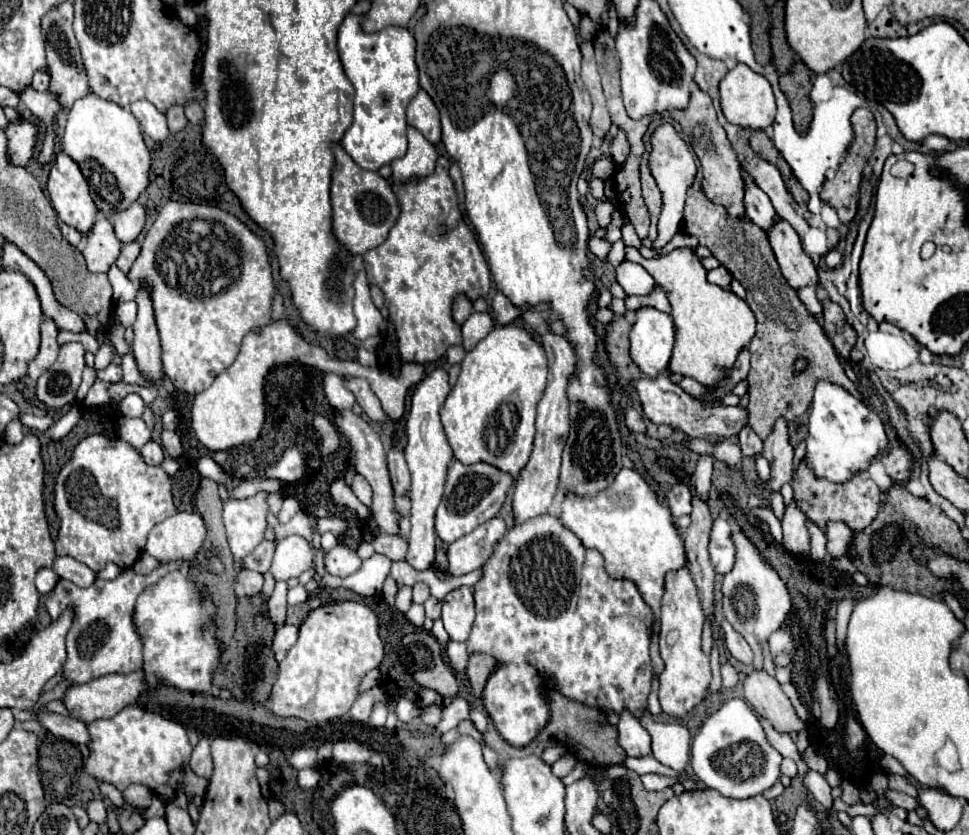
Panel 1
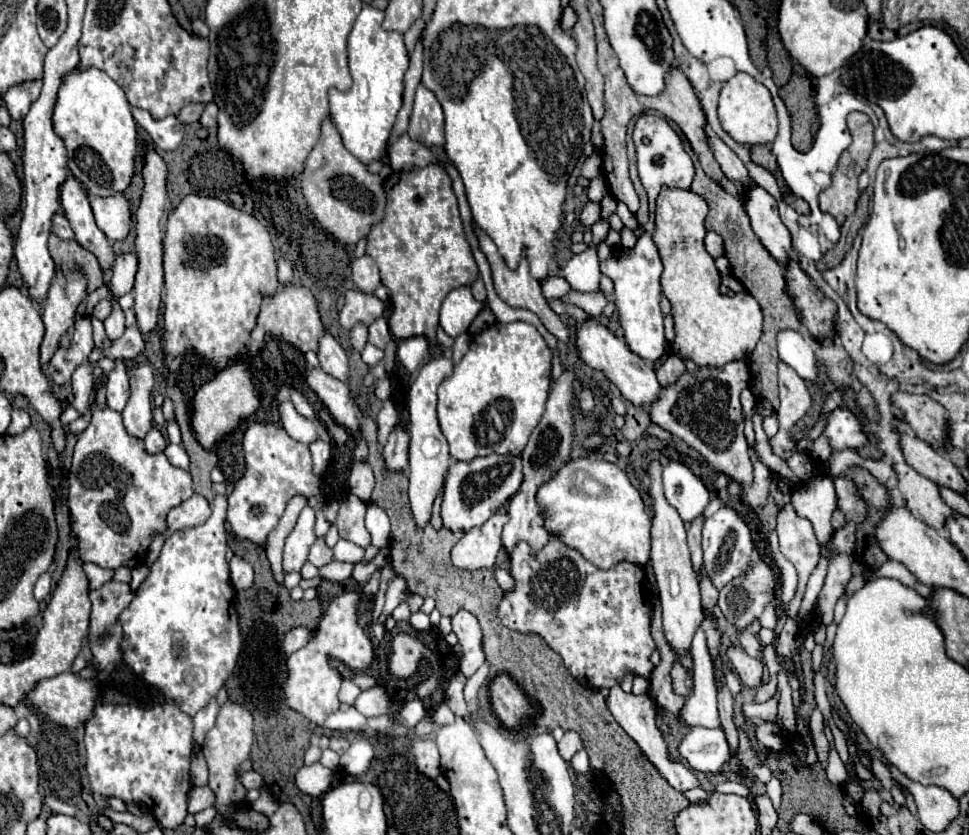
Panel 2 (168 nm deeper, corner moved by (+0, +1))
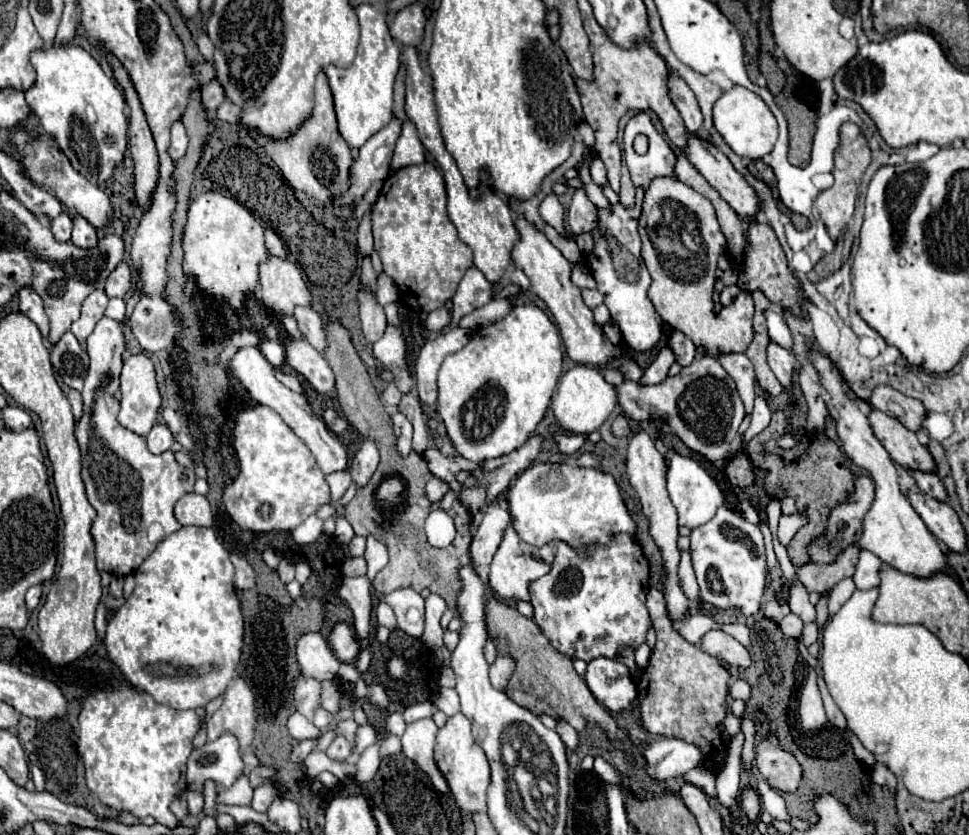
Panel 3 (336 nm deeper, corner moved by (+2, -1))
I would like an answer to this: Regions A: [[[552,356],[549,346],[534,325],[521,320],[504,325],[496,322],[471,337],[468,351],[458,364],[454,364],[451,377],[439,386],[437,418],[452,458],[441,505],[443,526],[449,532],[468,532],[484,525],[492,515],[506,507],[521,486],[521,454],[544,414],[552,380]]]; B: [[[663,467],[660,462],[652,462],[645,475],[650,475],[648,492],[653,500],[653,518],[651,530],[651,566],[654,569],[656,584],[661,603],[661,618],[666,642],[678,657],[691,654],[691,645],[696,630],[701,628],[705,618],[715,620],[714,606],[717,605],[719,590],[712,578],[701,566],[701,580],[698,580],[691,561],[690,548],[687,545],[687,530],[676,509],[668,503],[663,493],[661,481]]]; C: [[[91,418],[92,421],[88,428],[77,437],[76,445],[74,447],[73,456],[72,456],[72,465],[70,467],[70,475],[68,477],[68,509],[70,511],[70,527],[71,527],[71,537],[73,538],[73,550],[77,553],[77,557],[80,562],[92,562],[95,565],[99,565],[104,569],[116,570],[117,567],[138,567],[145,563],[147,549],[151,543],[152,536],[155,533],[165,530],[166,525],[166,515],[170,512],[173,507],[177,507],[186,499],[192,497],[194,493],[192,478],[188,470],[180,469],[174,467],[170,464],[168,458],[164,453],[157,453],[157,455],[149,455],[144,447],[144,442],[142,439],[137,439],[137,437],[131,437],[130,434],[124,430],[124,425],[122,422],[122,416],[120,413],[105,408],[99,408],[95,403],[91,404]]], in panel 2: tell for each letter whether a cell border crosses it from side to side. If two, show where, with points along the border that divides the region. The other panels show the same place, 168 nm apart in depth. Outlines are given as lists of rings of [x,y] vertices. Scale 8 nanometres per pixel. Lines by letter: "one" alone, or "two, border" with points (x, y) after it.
A: two, border (520, 456), (514, 453), (493, 453), (476, 456), (468, 462), (457, 459), (452, 460)
B: two, border (699, 580), (700, 604), (705, 617)
C: one

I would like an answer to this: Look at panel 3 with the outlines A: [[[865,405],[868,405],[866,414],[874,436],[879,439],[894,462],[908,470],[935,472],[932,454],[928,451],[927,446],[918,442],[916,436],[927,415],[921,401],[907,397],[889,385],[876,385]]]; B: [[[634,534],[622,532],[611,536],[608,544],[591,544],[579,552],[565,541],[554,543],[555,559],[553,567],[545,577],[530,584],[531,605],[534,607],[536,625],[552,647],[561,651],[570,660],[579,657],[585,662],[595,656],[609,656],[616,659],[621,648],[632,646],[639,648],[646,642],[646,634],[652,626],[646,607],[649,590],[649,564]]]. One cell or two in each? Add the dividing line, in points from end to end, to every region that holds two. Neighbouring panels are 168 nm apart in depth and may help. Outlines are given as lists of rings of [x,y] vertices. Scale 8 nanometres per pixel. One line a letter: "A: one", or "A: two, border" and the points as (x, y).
A: two, border (868, 410), (877, 408), (891, 416), (895, 416), (905, 426), (917, 432)
B: one

